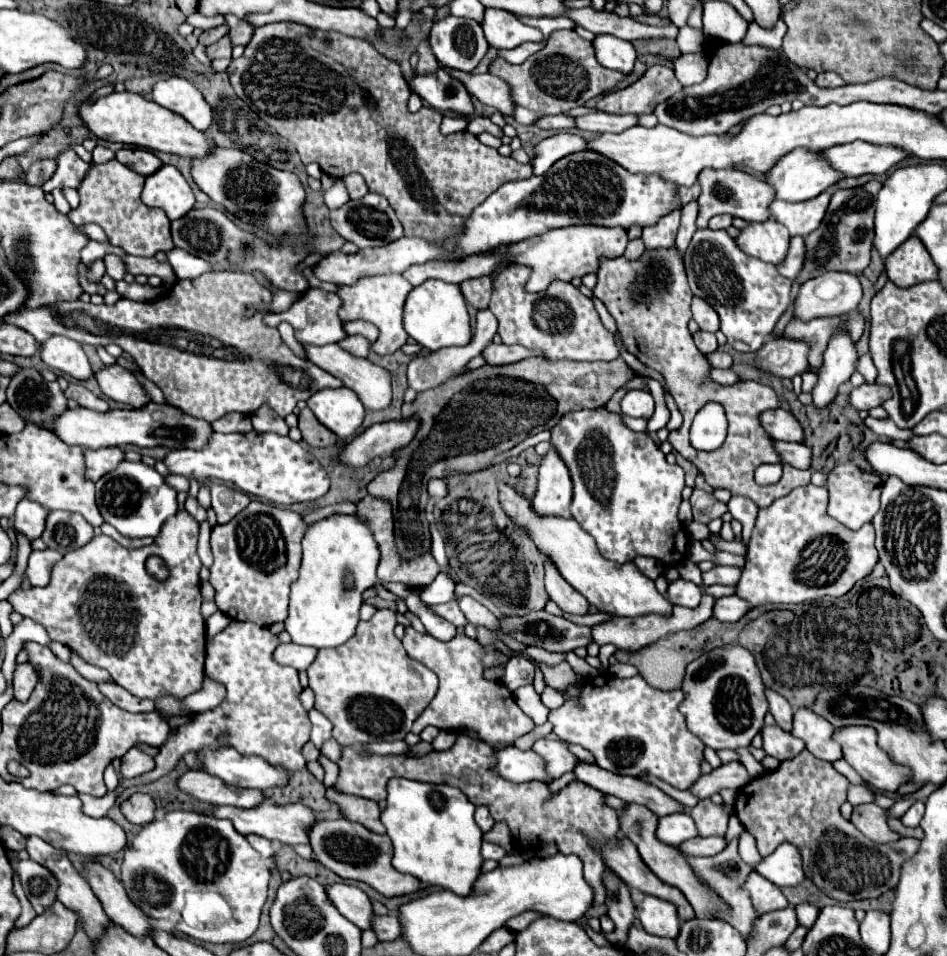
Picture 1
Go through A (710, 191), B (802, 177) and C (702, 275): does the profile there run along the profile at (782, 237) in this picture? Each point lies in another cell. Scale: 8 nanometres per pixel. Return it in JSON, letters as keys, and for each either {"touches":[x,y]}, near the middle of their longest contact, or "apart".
{"A":{"touches":[759,222]},"B":"apart","C":{"touches":[753,256]}}

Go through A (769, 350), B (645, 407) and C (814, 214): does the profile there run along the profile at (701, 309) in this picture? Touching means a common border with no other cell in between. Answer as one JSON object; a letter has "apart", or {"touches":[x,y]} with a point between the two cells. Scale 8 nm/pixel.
{"A":"apart","B":"apart","C":"apart"}

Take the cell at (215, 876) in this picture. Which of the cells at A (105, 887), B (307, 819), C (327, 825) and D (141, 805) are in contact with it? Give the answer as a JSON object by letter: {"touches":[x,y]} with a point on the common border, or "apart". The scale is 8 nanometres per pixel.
{"A":{"touches":[134,902]},"B":{"touches":[228,821]},"C":"apart","D":{"touches":[149,822]}}

